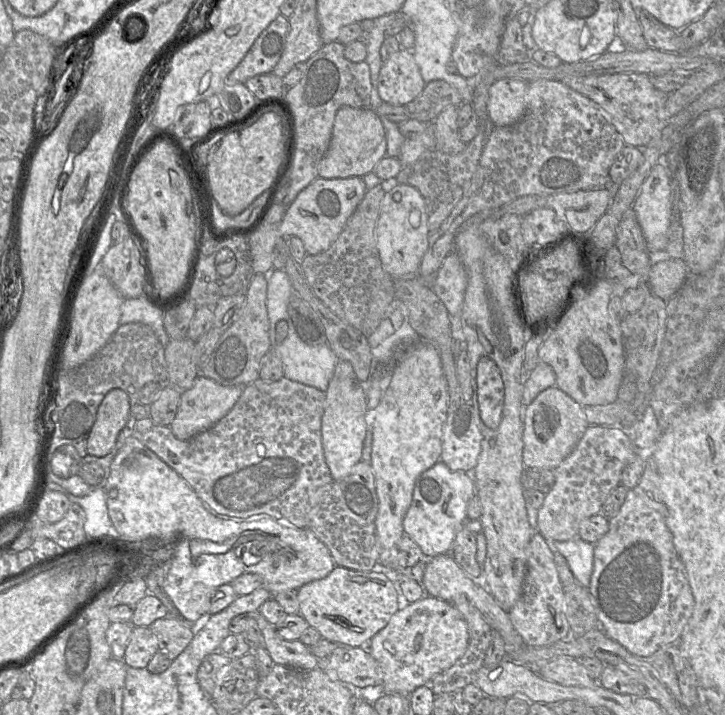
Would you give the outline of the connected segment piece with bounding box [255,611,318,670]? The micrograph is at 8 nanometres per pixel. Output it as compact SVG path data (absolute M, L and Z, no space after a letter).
M259 611L255 612L255 619L263 633L264 647L275 664L299 670L311 670L318 666L318 658L300 640L282 639L276 632L275 624L268 622Z

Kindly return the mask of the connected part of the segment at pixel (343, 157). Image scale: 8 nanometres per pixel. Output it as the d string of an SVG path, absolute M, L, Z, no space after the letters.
M341 107L335 116L329 147L318 165L320 178L363 177L373 172L379 161L386 156L387 141L383 123L371 108Z

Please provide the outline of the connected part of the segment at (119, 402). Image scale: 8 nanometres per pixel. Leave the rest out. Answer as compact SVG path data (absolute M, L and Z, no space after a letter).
M122 389L109 391L97 410L96 421L86 444L87 453L95 457L107 455L129 423L130 416L131 405L127 393Z

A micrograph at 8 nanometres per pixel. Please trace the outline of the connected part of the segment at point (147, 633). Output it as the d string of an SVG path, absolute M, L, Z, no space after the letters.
M134 627L123 658L132 668L147 668L148 663L159 651L159 642L149 627Z

